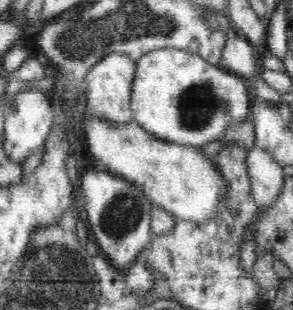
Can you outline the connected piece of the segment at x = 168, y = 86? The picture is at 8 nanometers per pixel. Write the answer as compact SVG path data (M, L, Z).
M176 49L154 50L150 54L144 54L144 57L136 62L130 106L133 123L143 130L163 141L190 145L198 149L209 142L217 141L217 138L224 137L223 134L230 126L246 122L251 116L251 101L244 78L224 68L220 69L196 54Z

